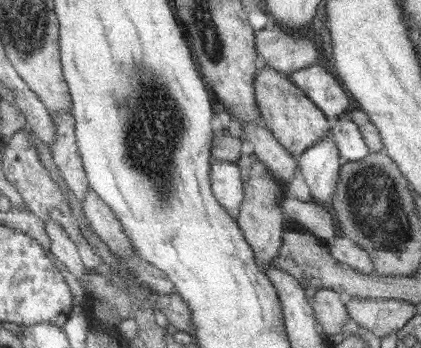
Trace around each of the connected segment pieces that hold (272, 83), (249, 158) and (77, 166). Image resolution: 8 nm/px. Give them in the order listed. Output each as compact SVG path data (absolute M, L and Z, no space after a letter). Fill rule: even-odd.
M267 64L257 74L257 104L261 108L263 124L267 126L267 130L271 130L273 136L293 156L301 156L303 152L307 152L309 148L321 144L323 140L327 140L327 136L331 136L333 120L325 116L325 112L293 82L289 74L281 74L269 68Z
M255 154L243 156L239 162L241 176L245 178L245 204L241 206L241 216L237 218L241 224L241 230L245 232L245 238L249 244L253 244L253 250L257 252L257 262L263 270L271 268L275 260L281 256L281 248L285 246L285 234L289 228L289 222L285 218L285 210L281 202L285 200L287 192L283 184L273 176L273 172L263 164Z
M71 110L57 112L57 114L53 114L53 118L55 118L53 122L57 128L57 138L55 138L55 144L51 146L55 164L65 180L65 184L69 186L69 190L83 204L83 198L87 198L87 194L93 188L91 188L87 168L85 168L85 162L81 156L81 148L77 144L77 118L71 114Z

